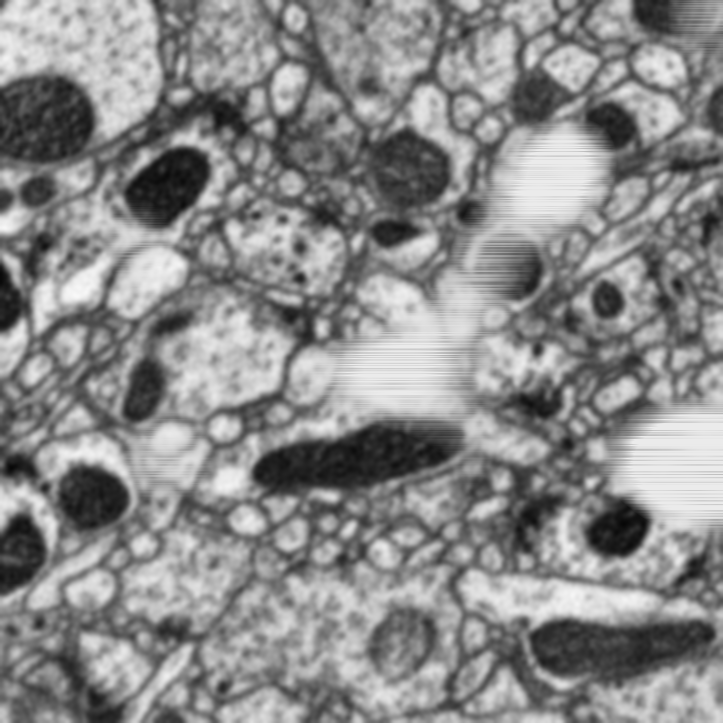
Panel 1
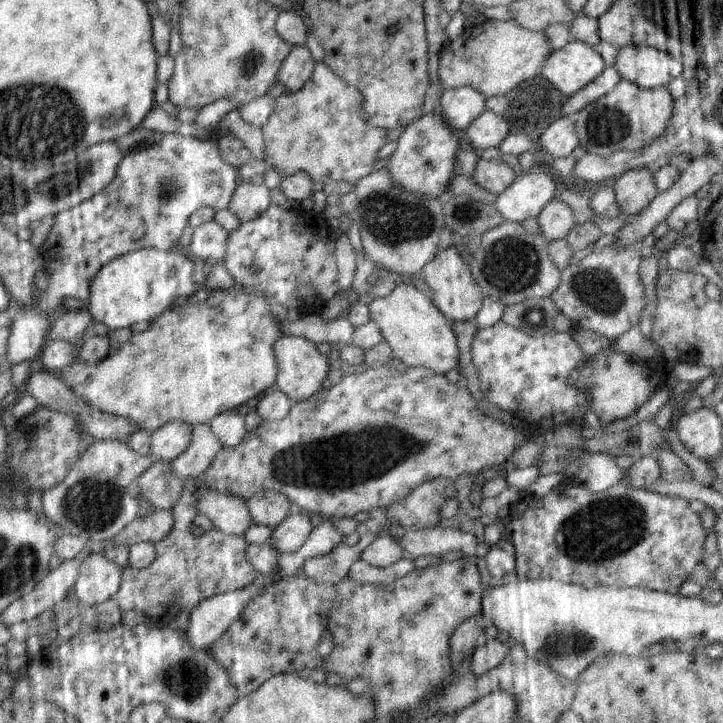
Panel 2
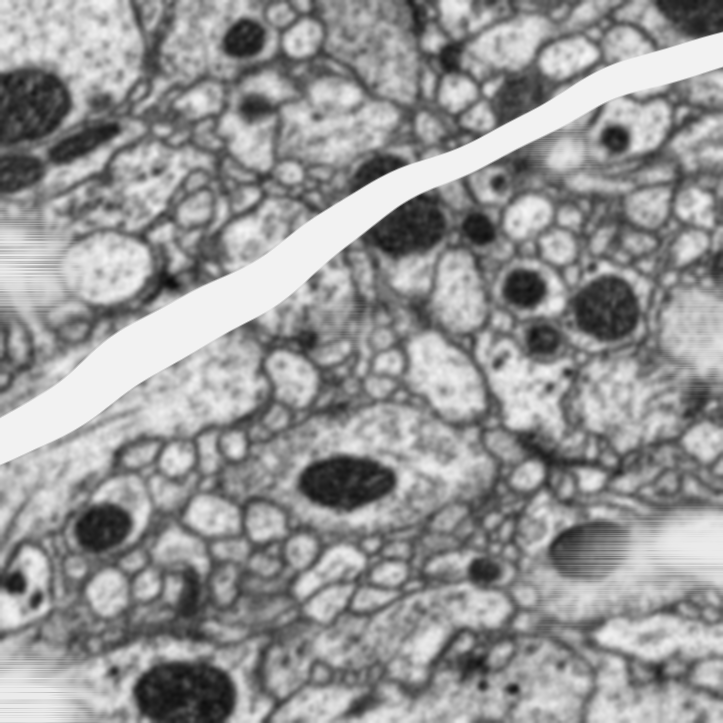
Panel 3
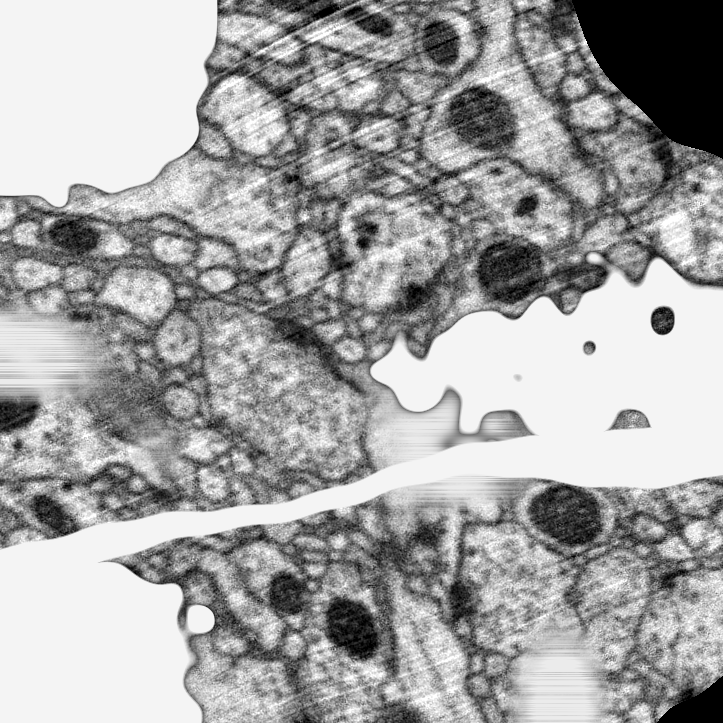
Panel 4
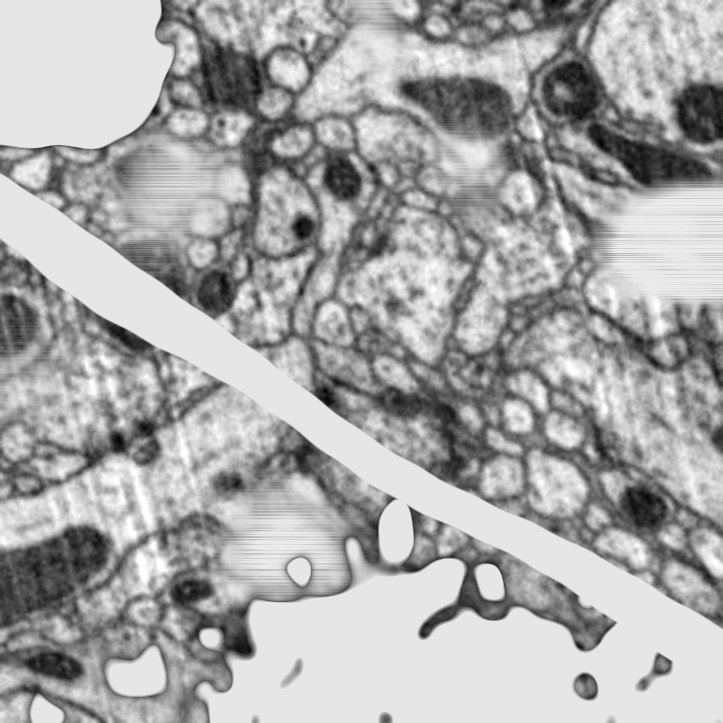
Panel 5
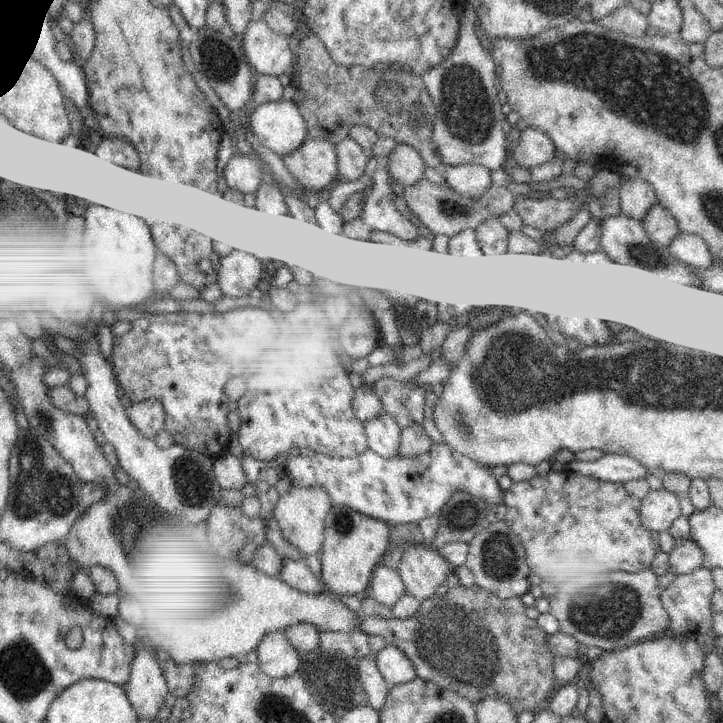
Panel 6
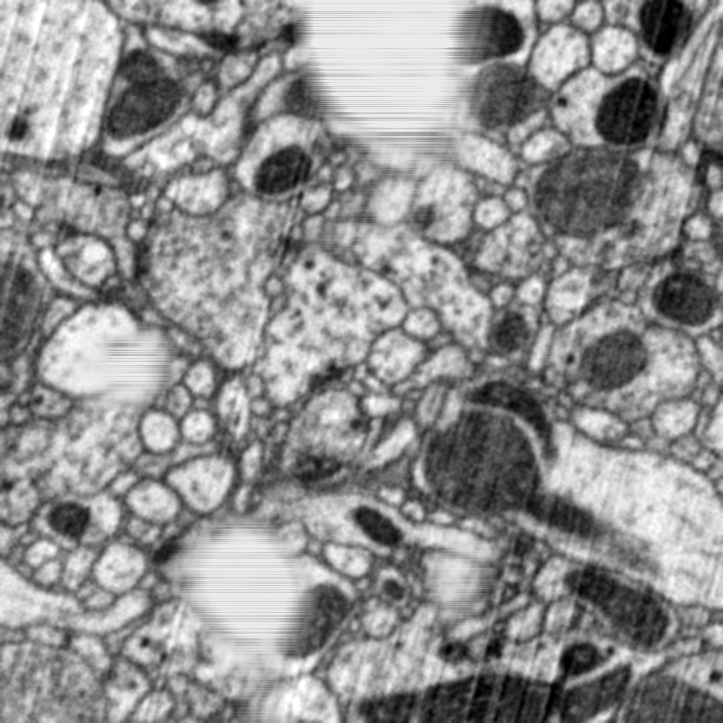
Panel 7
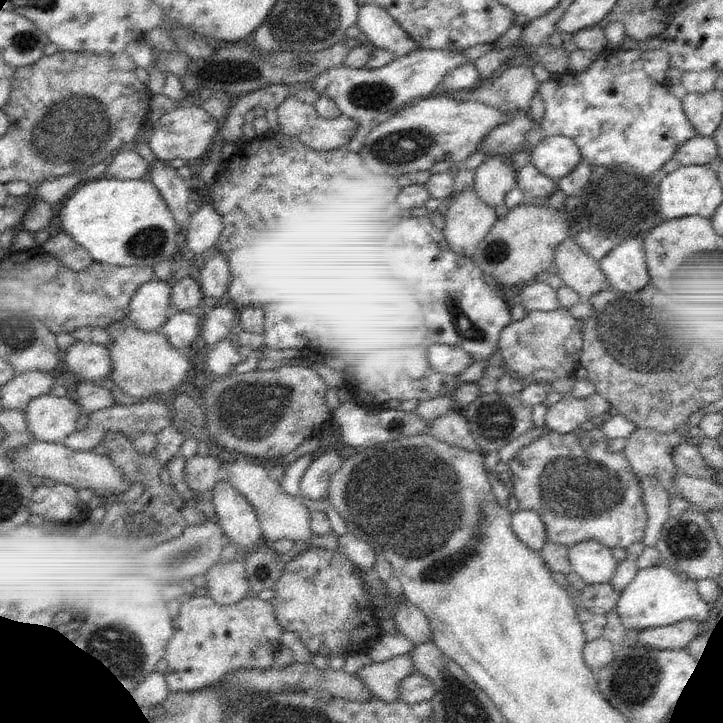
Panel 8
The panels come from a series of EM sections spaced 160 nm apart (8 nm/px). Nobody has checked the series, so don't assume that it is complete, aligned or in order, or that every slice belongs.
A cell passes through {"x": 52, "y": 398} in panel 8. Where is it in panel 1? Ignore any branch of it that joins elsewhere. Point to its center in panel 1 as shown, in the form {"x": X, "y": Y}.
{"x": 91, "y": 592}

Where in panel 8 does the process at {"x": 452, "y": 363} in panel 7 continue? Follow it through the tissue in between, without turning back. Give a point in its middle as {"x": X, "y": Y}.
{"x": 451, "y": 428}

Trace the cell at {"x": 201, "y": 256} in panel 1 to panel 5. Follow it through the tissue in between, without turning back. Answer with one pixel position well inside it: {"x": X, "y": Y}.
{"x": 522, "y": 193}

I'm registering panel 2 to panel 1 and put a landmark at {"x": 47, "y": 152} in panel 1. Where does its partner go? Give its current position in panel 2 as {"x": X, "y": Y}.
{"x": 47, "y": 152}

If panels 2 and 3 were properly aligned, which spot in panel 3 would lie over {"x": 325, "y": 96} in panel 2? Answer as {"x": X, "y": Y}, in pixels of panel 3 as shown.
{"x": 319, "y": 83}

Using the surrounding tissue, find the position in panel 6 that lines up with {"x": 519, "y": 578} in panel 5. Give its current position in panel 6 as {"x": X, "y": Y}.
{"x": 330, "y": 94}

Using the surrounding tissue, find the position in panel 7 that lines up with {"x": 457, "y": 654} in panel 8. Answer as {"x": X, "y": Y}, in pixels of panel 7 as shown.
{"x": 592, "y": 564}

